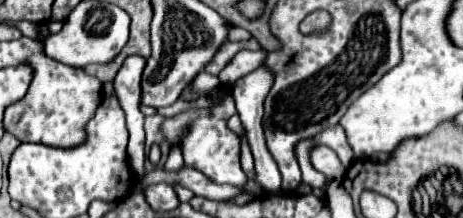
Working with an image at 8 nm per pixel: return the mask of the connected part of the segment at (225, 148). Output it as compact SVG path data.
M227 92L223 102L211 110L191 110L191 112L183 112L183 114L169 118L163 124L163 132L165 132L167 140L173 144L173 142L181 140L183 128L187 124L191 124L189 134L181 140L185 164L197 168L215 184L231 184L235 188L243 188L247 184L247 178L239 164L239 136L227 128L227 118L233 114L235 114L235 104L233 104L231 94Z

